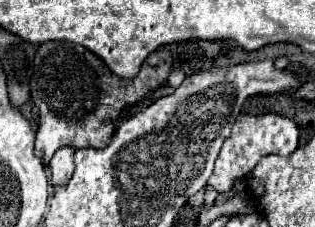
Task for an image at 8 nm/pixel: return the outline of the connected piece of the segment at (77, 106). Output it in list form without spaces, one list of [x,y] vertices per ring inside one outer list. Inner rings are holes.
[[[49,41],[37,47],[35,67],[31,77],[31,99],[39,107],[39,133],[35,141],[37,157],[47,165],[59,147],[95,147],[103,149],[115,131],[115,121],[129,105],[139,103],[147,93],[167,85],[173,69],[169,49],[153,51],[143,69],[133,79],[117,77],[89,49],[63,41]]]

